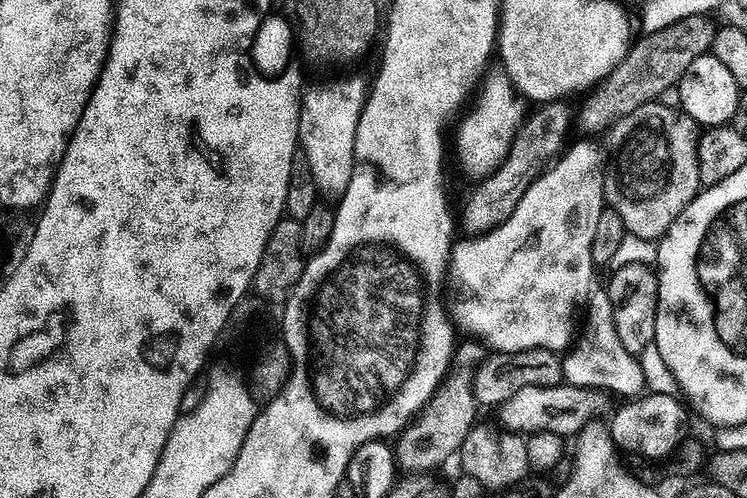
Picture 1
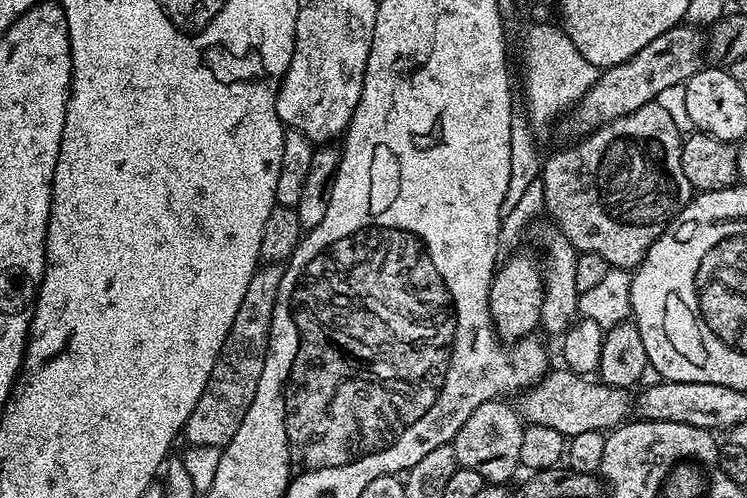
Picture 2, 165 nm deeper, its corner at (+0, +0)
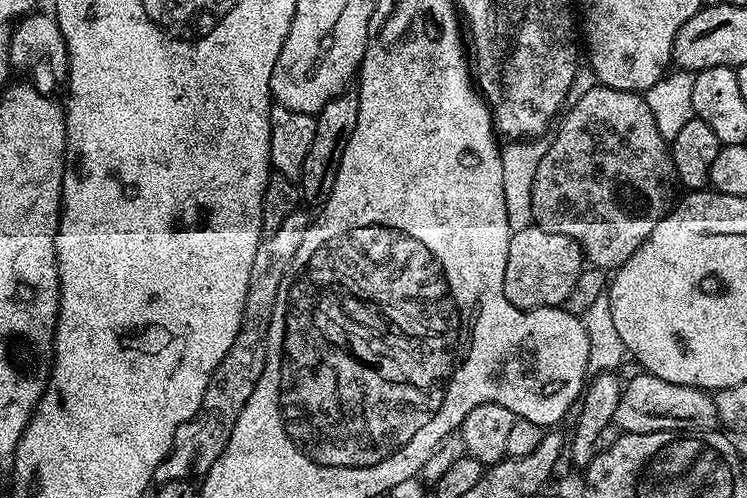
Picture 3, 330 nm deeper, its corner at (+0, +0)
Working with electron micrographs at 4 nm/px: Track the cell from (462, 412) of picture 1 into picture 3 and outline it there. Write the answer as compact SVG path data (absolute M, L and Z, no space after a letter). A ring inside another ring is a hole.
M535 226L512 233L504 275L504 293L516 308L555 308L574 290L578 274L586 266L580 244L566 234L550 234Z

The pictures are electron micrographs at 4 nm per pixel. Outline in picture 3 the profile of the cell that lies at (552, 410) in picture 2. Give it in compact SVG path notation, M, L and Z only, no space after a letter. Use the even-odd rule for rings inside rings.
M639 374L623 385L615 424L621 433L707 432L718 424L716 401L705 389L666 382L657 376Z

